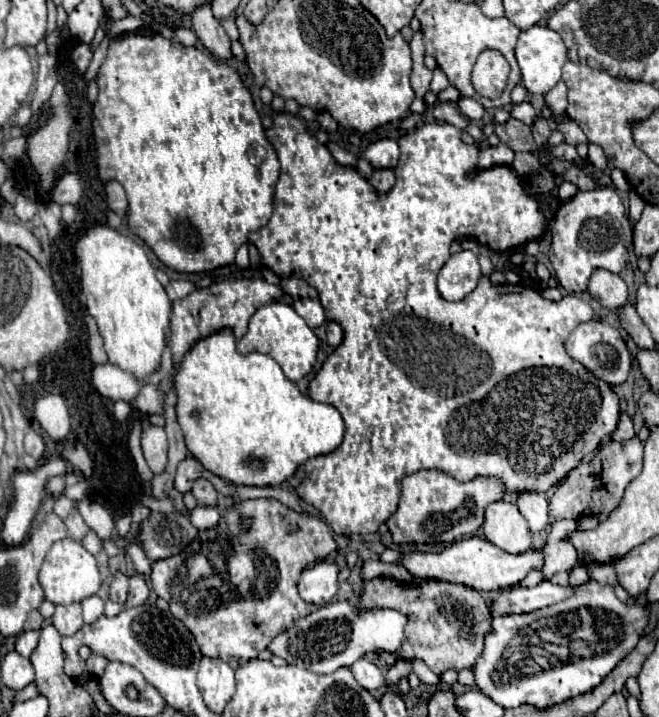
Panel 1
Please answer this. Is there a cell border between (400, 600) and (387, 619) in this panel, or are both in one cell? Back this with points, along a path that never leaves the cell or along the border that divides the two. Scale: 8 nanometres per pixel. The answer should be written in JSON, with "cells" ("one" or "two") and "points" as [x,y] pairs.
{"cells":"two","points":[[359,602],[360,607],[363,608],[392,608],[408,614],[405,641],[401,648],[399,648],[399,651],[396,654],[379,652],[376,657]]}

